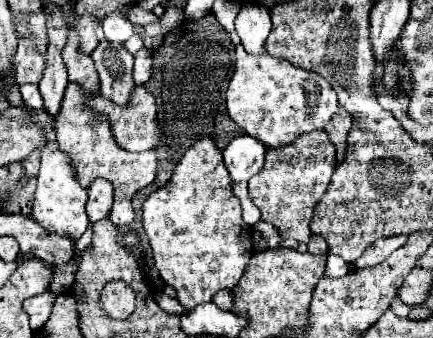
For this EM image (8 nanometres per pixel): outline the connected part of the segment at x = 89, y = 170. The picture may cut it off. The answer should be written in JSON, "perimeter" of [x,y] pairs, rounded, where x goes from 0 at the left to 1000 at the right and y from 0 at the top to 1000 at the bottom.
{"perimeter":[[[171,240],[157,246],[143,293],[143,317],[129,352],[129,417],[143,435],[143,447],[162,453],[166,488],[180,506],[180,536],[189,553],[203,553],[222,524],[240,524],[259,536],[263,607],[254,624],[254,654],[273,672],[291,672],[309,648],[309,618],[305,618],[309,571],[346,547],[360,524],[360,459],[356,447],[300,453],[273,435],[245,340],[217,334],[217,322],[208,322],[203,293],[212,287],[222,287],[222,275],[199,269],[185,246],[171,246]]]}

